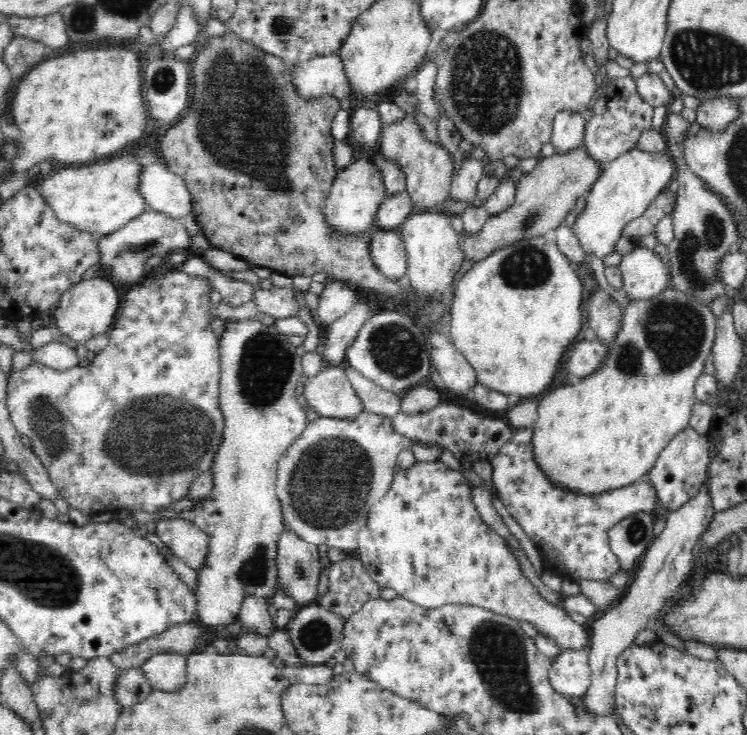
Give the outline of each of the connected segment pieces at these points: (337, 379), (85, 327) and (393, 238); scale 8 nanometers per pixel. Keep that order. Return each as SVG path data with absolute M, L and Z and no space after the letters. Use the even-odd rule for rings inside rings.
M324 365L316 375L308 377L303 385L308 406L320 416L352 420L365 410L341 366Z
M91 278L73 284L66 289L57 304L53 314L52 325L58 333L68 336L77 343L86 343L92 336L108 332L114 324L118 309L118 290L106 278Z
M375 229L369 237L369 256L384 277L399 280L407 274L405 244L397 230Z

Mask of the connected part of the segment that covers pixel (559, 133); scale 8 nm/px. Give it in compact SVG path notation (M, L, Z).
M562 109L553 120L553 132L551 143L555 152L564 153L565 150L575 149L584 144L586 120L580 113L572 112L570 109Z

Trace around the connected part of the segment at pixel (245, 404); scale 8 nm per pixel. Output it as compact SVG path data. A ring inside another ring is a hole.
M248 318L248 320L238 320L238 322L228 322L222 336L219 337L218 351L220 355L220 380L219 380L219 407L224 415L224 428L221 436L222 443L215 454L215 459L212 462L211 471L212 479L214 479L214 488L208 496L200 499L195 510L180 512L180 518L191 521L197 528L200 528L209 539L208 557L206 558L203 567L197 571L198 573L198 588L196 588L196 612L198 612L198 626L204 626L208 632L216 634L216 630L221 628L224 633L224 626L228 624L236 624L239 621L240 608L243 600L247 596L258 596L260 598L272 598L274 593L281 589L277 580L277 568L275 563L277 552L277 538L281 536L281 531L286 528L283 520L282 510L280 509L280 501L276 496L276 464L280 457L285 453L288 445L296 440L296 437L301 435L307 424L306 413L302 409L300 402L294 392L300 384L299 380L303 374L302 365L300 363L301 351L297 342L289 336L280 334L275 325L264 326L258 318Z

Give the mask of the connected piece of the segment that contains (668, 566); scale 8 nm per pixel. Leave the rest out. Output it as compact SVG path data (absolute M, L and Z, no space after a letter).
M706 478L696 496L685 502L676 512L669 512L664 531L643 555L638 576L634 582L629 582L618 603L610 606L607 612L589 623L592 632L591 647L588 650L591 683L582 700L588 716L612 717L612 708L615 706L617 657L626 648L635 645L636 634L644 630L650 618L660 612L665 600L677 595L676 592L679 592L684 580L691 575L690 563L694 559L692 549L712 523L714 513Z

